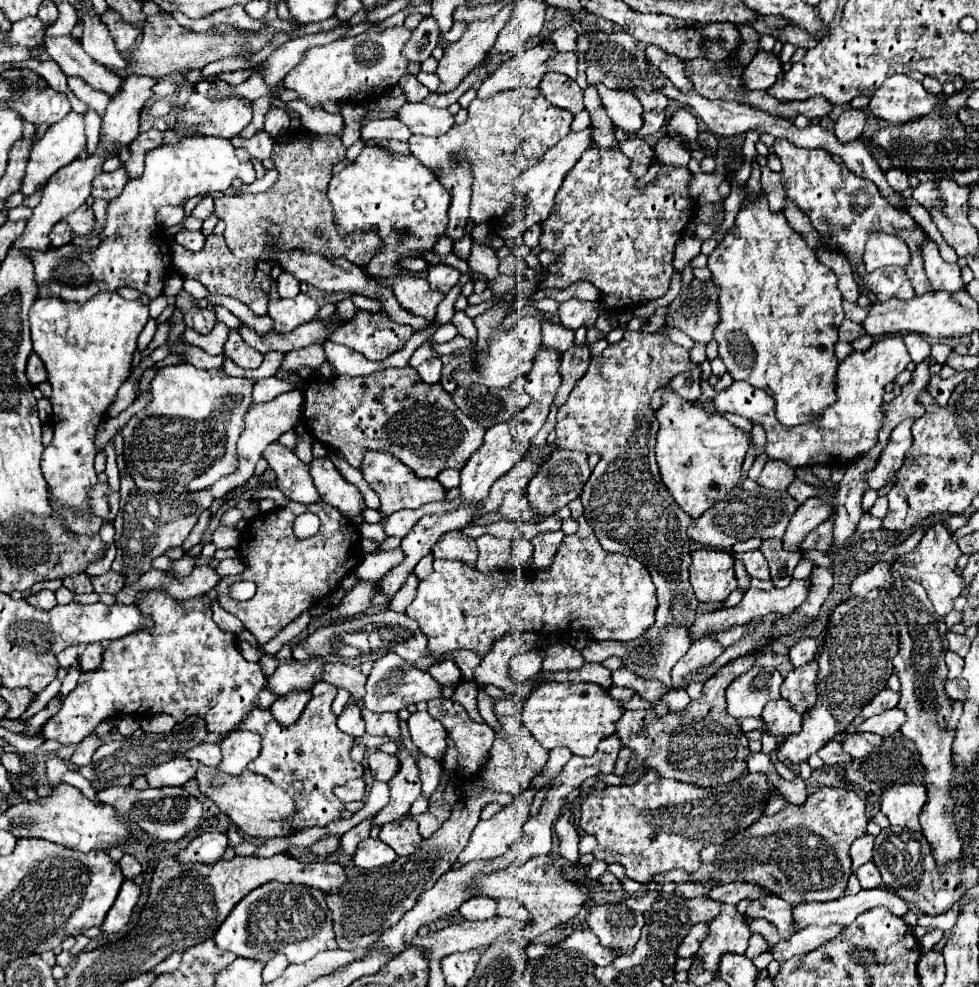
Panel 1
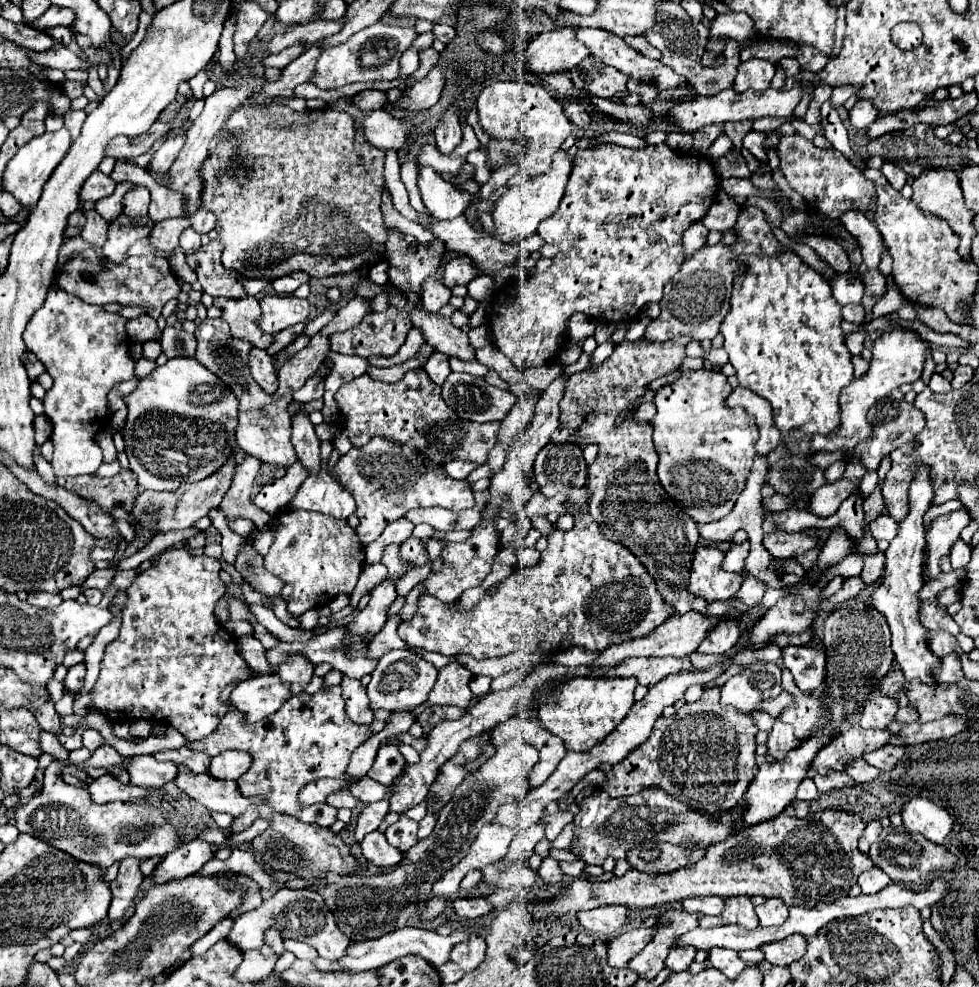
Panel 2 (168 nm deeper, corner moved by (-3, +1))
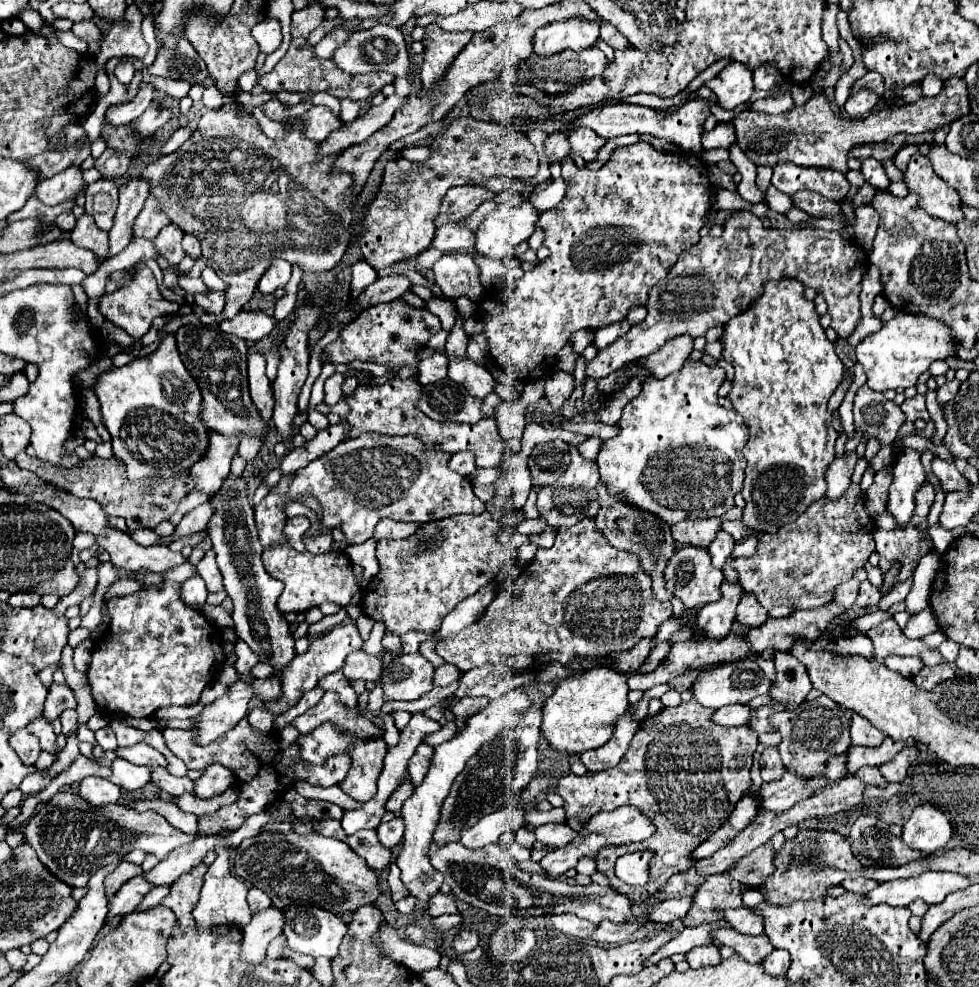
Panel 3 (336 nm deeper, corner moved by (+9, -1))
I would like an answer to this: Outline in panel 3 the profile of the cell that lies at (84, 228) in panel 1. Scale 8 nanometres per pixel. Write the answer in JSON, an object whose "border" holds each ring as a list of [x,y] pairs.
{"border":[[[84,214],[78,218],[74,230],[70,232],[70,240],[76,246],[92,250],[96,256],[108,254],[108,232],[100,230],[90,214]]]}

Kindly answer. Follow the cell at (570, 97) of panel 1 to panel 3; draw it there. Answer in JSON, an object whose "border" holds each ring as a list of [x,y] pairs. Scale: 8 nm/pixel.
{"border":[[[574,128],[568,136],[572,152],[576,156],[582,156],[586,162],[592,162],[596,158],[598,148],[606,142],[604,138],[596,136],[594,132],[590,132],[590,128]]]}

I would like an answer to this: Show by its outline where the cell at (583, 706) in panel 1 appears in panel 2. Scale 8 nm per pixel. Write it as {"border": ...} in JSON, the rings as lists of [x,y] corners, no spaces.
{"border":[[[572,678],[560,688],[556,702],[550,702],[538,710],[538,722],[542,728],[562,738],[566,750],[586,752],[598,742],[604,742],[604,738],[624,720],[634,704],[636,686],[636,678]]]}

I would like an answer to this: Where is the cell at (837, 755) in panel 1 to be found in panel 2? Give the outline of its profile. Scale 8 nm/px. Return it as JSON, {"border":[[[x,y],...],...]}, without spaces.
{"border":[[[856,760],[852,764],[852,770],[848,770],[848,774],[856,780],[856,782],[872,782],[880,776],[880,770],[870,766],[866,760]]]}

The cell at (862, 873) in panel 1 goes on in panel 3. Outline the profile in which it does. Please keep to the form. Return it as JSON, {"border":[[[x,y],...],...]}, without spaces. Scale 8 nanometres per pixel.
{"border":[[[850,878],[850,880],[844,880],[842,886],[848,890],[848,892],[854,892],[854,894],[866,894],[870,892],[872,888],[878,886],[876,880],[868,880],[868,878]]]}

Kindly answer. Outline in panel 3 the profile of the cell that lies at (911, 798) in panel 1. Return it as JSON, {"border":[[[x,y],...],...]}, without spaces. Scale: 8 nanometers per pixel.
{"border":[[[930,804],[916,806],[908,822],[902,826],[904,844],[924,854],[932,854],[934,850],[942,848],[950,838],[952,838],[950,822],[938,808]]]}

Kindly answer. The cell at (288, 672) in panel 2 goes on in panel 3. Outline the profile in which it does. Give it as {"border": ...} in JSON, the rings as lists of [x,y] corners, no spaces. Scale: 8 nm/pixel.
{"border":[[[232,476],[226,478],[226,484],[220,488],[218,496],[212,496],[214,516],[210,518],[210,538],[212,548],[216,552],[218,568],[224,576],[224,590],[234,602],[232,620],[236,626],[238,636],[258,654],[260,662],[268,662],[280,672],[288,666],[294,656],[294,638],[288,630],[288,622],[276,608],[276,600],[282,594],[284,586],[280,580],[274,580],[262,564],[262,544],[258,538],[256,522],[254,522],[254,508],[244,492],[244,482]]]}

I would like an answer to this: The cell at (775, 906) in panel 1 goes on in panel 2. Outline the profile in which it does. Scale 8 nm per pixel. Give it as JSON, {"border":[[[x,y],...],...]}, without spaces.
{"border":[[[768,898],[764,904],[756,906],[756,916],[760,926],[780,926],[788,918],[788,908],[780,898]]]}

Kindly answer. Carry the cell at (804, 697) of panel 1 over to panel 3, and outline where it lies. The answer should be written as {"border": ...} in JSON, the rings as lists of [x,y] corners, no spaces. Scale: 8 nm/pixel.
{"border":[[[734,704],[734,706],[726,706],[726,708],[718,708],[714,712],[714,722],[722,724],[722,726],[742,726],[750,720],[752,712],[754,710],[748,704]]]}

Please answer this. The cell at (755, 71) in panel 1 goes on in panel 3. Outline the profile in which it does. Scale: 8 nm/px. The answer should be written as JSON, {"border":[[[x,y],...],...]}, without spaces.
{"border":[[[732,62],[716,78],[708,80],[706,86],[718,96],[718,102],[722,108],[732,110],[744,104],[752,96],[754,92],[752,70],[746,64]]]}

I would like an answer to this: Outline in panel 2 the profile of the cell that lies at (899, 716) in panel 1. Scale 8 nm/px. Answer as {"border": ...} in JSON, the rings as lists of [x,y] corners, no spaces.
{"border":[[[850,728],[838,734],[814,756],[810,770],[820,776],[830,776],[832,772],[846,772],[852,760],[862,758],[862,754],[878,750],[888,742],[888,730],[862,730]]]}

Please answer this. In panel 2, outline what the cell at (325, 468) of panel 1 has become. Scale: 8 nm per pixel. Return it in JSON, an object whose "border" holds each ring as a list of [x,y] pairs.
{"border":[[[304,410],[292,416],[292,438],[290,438],[298,460],[310,470],[318,472],[320,468],[320,440],[314,434],[314,426]]]}

